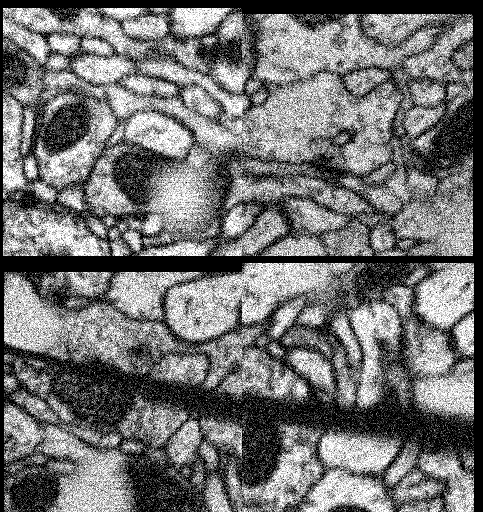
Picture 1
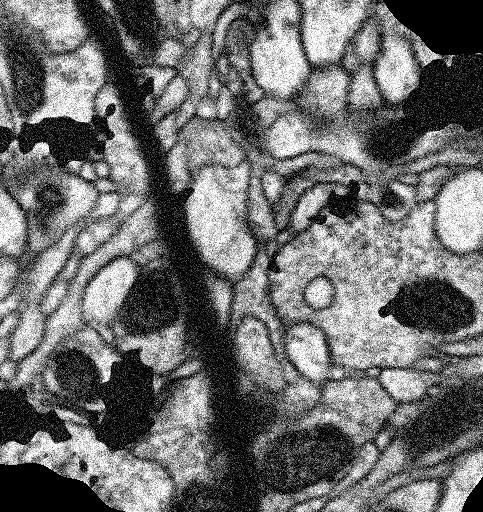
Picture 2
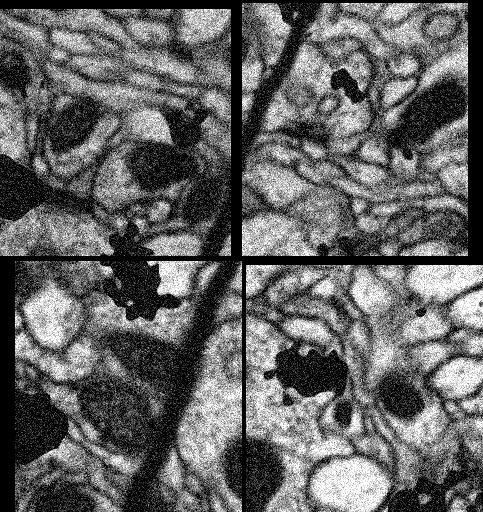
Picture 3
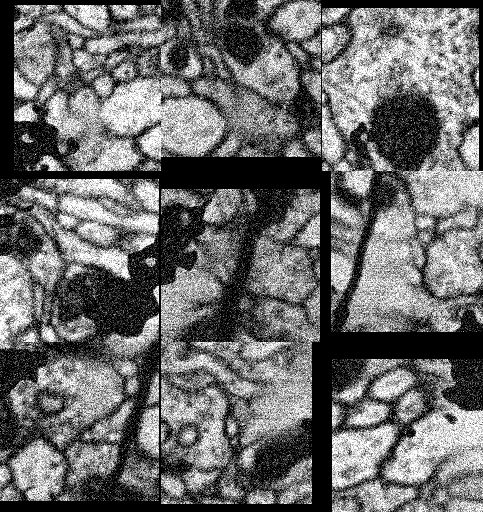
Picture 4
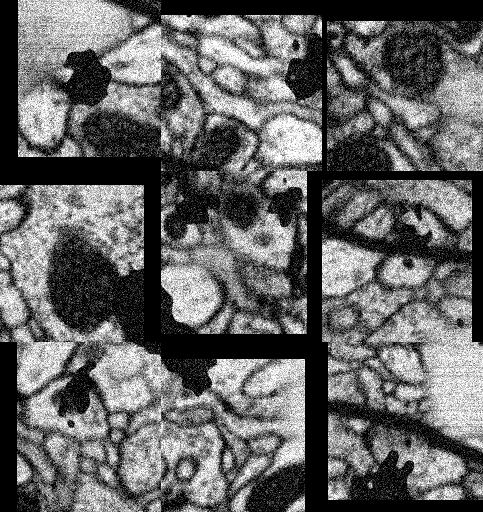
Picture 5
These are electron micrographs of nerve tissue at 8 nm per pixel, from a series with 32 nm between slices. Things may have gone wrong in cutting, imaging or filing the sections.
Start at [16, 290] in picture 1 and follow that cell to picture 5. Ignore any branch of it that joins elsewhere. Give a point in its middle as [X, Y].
[43, 112]

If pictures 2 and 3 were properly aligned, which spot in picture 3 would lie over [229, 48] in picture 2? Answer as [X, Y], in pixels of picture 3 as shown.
[429, 216]

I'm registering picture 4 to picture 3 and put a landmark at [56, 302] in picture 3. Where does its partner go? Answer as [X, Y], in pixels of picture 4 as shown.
[43, 454]

